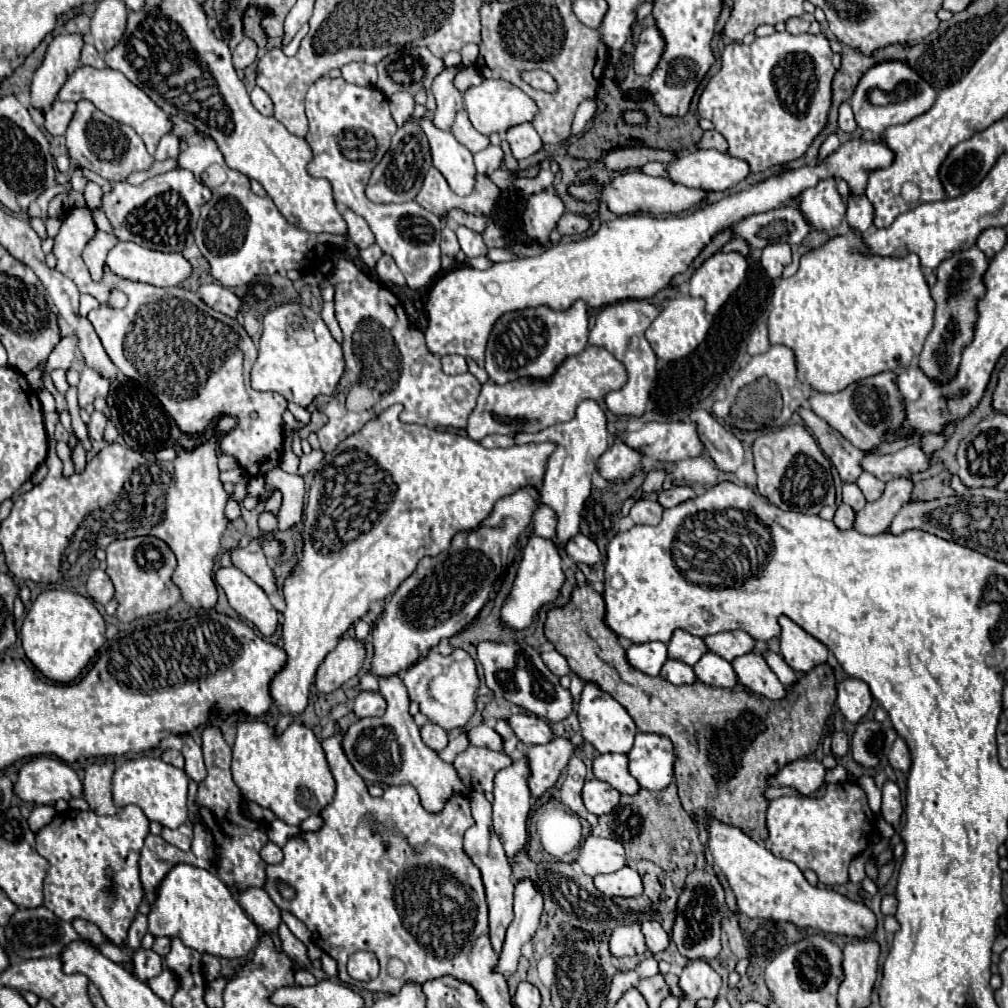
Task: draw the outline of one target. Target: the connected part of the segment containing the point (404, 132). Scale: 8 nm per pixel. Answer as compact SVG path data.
M411 115L403 127L397 129L397 133L393 135L391 147L385 153L385 157L381 159L381 163L373 169L373 175L369 179L369 185L365 189L365 195L373 201L373 203L403 203L403 201L411 201L415 199L415 195L419 193L425 173L431 167L431 151L429 151L429 143L427 137L419 125L419 121Z

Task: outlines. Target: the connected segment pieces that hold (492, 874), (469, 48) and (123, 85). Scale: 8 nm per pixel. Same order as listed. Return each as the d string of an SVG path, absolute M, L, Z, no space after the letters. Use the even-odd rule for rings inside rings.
M473 791L469 795L471 801L471 811L473 811L473 819L475 825L471 829L465 831L465 853L471 857L471 861L479 867L481 875L483 875L483 883L485 883L485 891L487 891L487 903L489 903L489 937L493 943L495 953L501 951L501 945L505 941L505 929L507 925L513 921L513 871L509 865L509 859L493 831L493 823L491 823L491 803L485 799L483 793Z
M465 45L459 53L461 53L461 63L463 63L465 67L469 67L469 65L473 65L475 59L477 59L477 45Z
M85 65L85 67L77 69L67 79L63 89L59 91L59 99L61 101L75 101L75 103L81 99L91 101L99 111L103 111L105 115L109 115L117 123L133 127L137 131L137 135L143 139L143 143L151 155L155 153L159 139L165 133L173 131L171 117L161 107L157 107L145 91L141 91L137 85L133 85L123 73L117 73L115 69L109 69L109 67L107 69L93 69L93 67Z

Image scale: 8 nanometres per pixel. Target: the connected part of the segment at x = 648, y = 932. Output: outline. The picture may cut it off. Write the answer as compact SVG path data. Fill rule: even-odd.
M643 921L641 931L645 935L645 943L651 953L659 953L669 945L669 935L663 931L663 927L657 921Z

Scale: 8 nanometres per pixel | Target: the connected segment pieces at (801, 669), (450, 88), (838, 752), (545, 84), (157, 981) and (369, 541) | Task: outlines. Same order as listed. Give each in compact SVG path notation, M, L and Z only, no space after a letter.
M781 615L779 617L781 625L781 655L785 657L785 663L797 671L797 673L807 673L813 667L821 665L827 661L827 647L803 631L797 623L793 623L789 617Z
M459 67L445 69L435 81L433 81L433 95L437 101L437 109L433 115L433 125L437 125L443 131L449 131L453 125L453 117L457 111L463 109L463 95L453 85L453 77L459 73Z
M843 731L833 735L833 739L831 739L831 753L835 757L843 757L843 755L849 753L849 739L847 739L847 735Z
M529 71L529 73L523 75L523 79L525 79L529 85L533 85L535 89L543 89L543 91L549 91L549 93L557 91L555 79L553 79L549 73L545 73L545 71Z
M165 967L157 977L149 979L149 981L145 981L145 983L147 983L147 985L149 985L149 989L151 989L157 997L161 997L165 1003L169 1003L169 1001L171 1001L173 993L177 991L177 985L179 985L179 981L177 981L175 973L173 973L173 971L169 971L167 967Z
M387 409L323 457L309 491L301 561L283 587L287 603L283 613L283 649L289 661L271 683L271 695L279 711L275 723L277 733L285 731L293 721L287 713L301 713L307 707L309 687L317 667L337 645L339 637L369 611L369 605L393 595L425 555L439 555L449 549L455 533L479 527L499 499L513 495L521 487L539 489L547 457L555 447L553 443L527 443L507 449L485 449L481 443L457 433L401 423L397 413Z

